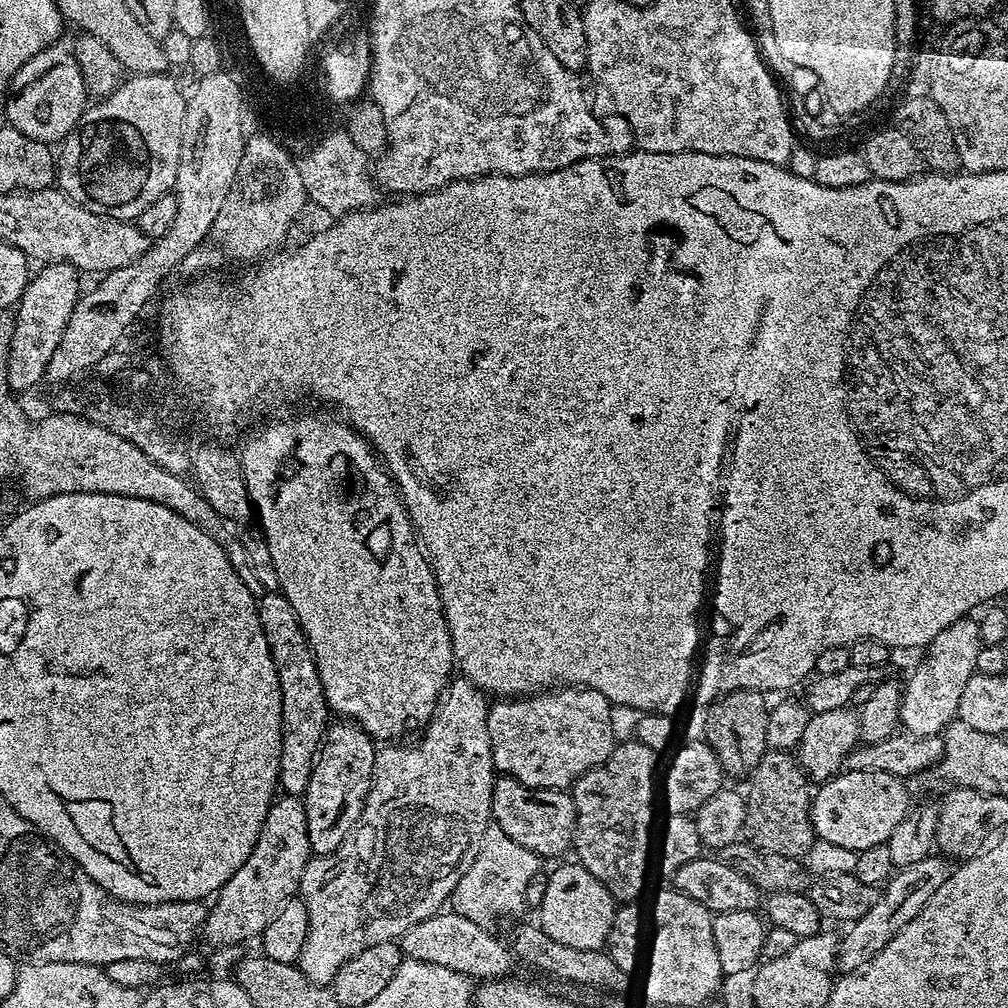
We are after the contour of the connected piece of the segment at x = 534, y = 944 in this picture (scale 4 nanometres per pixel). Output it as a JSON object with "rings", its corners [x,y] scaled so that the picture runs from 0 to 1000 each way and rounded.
{"rings":[[[531,916],[516,917],[509,923],[508,933],[506,932],[506,940],[513,953],[521,952],[522,955],[533,960],[534,963],[545,964],[546,967],[554,972],[565,972],[569,976],[580,976],[583,980],[591,980],[587,982],[594,982],[596,985],[606,986],[616,990],[626,989],[627,976],[629,976],[628,968],[621,962],[617,962],[617,958],[610,956],[602,943],[594,940],[590,940],[589,942],[572,942],[570,938],[562,938],[558,935],[550,935],[550,931],[543,929]]]}

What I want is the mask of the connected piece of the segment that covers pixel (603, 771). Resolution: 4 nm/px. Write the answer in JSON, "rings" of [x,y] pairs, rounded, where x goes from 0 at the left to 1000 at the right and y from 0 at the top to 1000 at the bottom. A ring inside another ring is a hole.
{"rings":[[[630,732],[612,737],[605,752],[577,768],[565,783],[565,789],[571,805],[571,819],[567,822],[566,840],[571,841],[570,852],[612,895],[627,895],[639,881],[643,873],[643,848],[649,845],[649,825],[647,829],[647,813],[653,802],[653,762],[651,766],[652,747],[645,740],[633,736]]]}

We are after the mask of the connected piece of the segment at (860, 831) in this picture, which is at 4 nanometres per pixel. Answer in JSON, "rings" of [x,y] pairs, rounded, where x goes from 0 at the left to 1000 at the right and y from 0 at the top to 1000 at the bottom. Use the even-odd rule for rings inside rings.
{"rings":[[[834,765],[832,770],[818,774],[809,783],[806,795],[806,813],[810,816],[811,828],[818,837],[839,839],[841,843],[854,845],[863,839],[879,837],[881,832],[891,823],[891,819],[901,811],[901,782],[894,771],[882,766],[846,766]]]}

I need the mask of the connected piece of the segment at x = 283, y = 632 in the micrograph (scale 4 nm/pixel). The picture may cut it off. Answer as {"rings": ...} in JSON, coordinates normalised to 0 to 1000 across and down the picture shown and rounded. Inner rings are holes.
{"rings":[[[276,586],[264,587],[257,592],[254,604],[280,685],[280,748],[276,756],[276,782],[279,787],[301,791],[304,780],[308,780],[308,768],[312,764],[321,725],[327,717],[327,703],[315,673],[315,661],[296,617],[296,609],[292,609],[292,601],[288,601],[282,588]]]}

